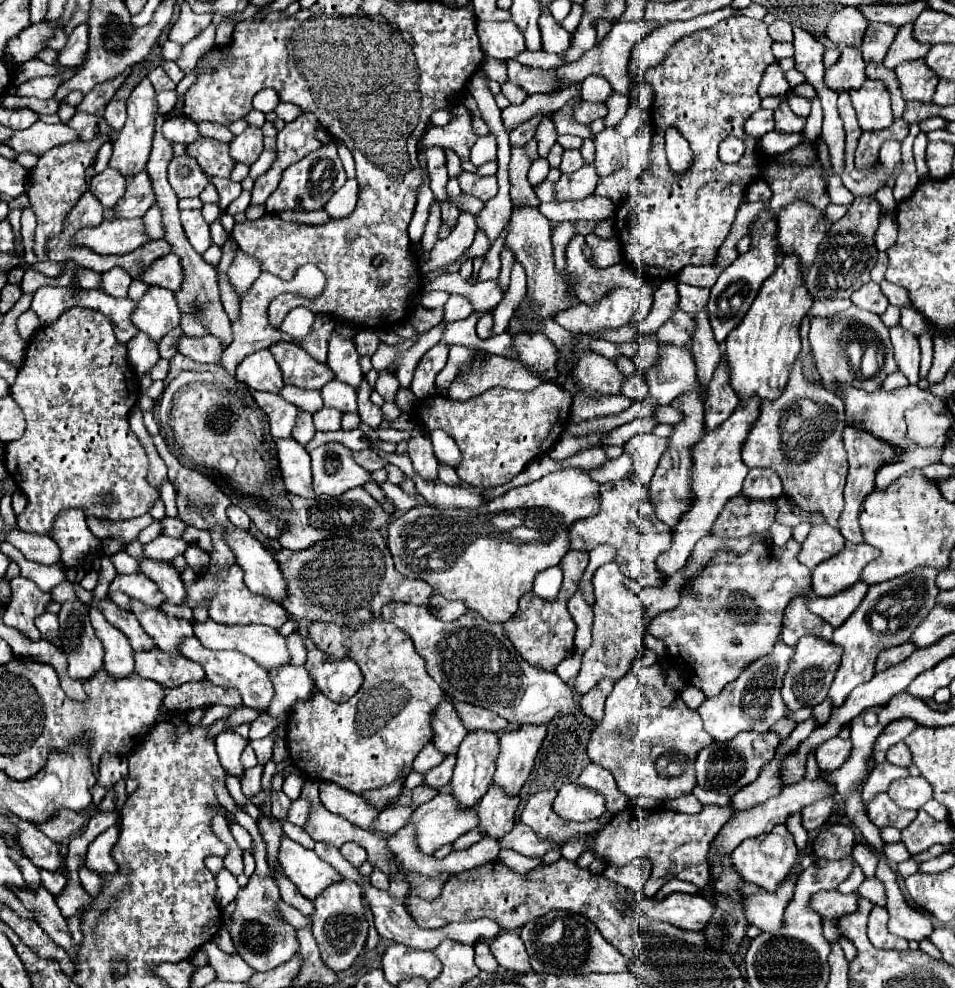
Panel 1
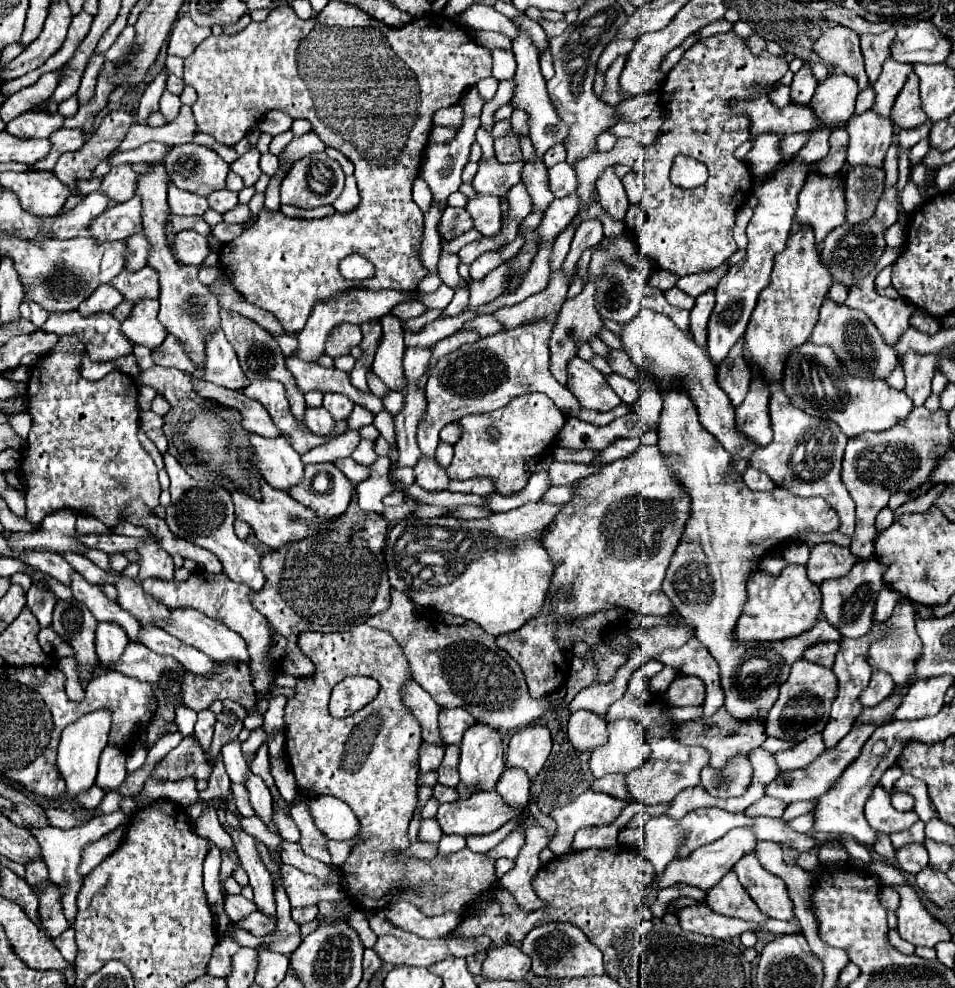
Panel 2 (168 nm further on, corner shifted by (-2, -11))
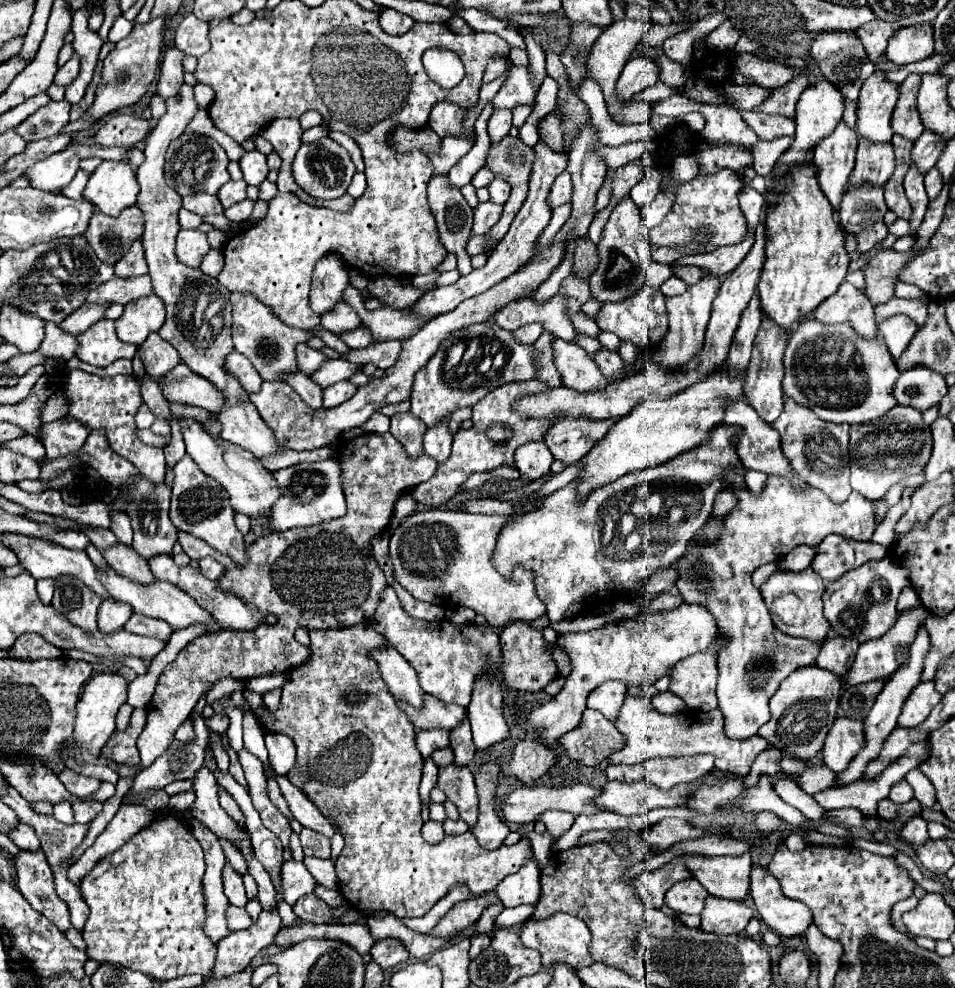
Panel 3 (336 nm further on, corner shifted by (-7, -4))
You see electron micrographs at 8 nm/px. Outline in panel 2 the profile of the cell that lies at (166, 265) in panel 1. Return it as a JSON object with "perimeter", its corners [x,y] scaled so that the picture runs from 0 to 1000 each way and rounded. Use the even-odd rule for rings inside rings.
{"perimeter":[[[156,269],[146,275],[127,275],[114,287],[139,308],[152,302],[166,302],[166,277]]]}

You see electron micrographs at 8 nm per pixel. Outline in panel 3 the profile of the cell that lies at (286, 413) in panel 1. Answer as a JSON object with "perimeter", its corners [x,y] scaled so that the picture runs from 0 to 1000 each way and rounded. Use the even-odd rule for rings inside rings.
{"perimeter":[[[193,367],[174,378],[170,396],[178,408],[205,410],[214,412],[220,418],[228,418],[237,406],[235,396],[230,396],[226,390],[220,390],[220,386],[207,378],[201,378],[201,373],[197,373]]]}

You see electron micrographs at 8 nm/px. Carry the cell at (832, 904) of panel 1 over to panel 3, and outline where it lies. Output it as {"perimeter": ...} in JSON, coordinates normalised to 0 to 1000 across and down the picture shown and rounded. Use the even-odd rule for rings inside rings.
{"perimeter":[[[741,906],[733,928],[735,928],[735,936],[733,936],[735,942],[750,946],[773,946],[790,928],[790,922],[781,914]]]}

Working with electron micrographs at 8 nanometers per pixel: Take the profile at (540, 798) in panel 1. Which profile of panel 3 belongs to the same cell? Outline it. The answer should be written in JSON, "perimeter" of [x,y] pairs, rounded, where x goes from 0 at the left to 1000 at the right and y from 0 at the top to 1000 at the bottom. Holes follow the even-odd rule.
{"perimeter":[[[555,867],[538,886],[526,890],[519,904],[528,918],[561,916],[565,910],[565,880],[559,867]]]}

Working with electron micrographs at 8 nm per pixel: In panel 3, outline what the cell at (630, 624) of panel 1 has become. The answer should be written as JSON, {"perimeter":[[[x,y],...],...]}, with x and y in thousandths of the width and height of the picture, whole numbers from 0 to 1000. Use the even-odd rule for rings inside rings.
{"perimeter":[[[637,689],[628,695],[624,695],[616,703],[616,718],[624,718],[635,728],[643,730],[653,712],[653,705],[655,705],[655,693],[651,689]]]}

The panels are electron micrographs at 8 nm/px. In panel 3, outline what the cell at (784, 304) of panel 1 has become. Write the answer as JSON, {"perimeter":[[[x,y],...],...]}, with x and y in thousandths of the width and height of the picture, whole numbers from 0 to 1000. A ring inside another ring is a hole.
{"perimeter":[[[831,169],[813,191],[821,193],[821,199],[817,199],[817,205],[804,216],[804,262],[796,278],[794,301],[800,321],[827,335],[827,329],[846,323],[865,301],[875,297],[890,260],[882,248],[882,230],[875,226],[871,210],[857,189],[852,169]]]}

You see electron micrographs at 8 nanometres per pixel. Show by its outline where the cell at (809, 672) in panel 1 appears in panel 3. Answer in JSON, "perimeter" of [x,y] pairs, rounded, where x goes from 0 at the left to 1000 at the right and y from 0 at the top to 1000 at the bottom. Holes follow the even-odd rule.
{"perimeter":[[[846,673],[834,677],[829,685],[823,685],[815,695],[815,701],[806,707],[808,728],[796,736],[796,744],[804,748],[813,758],[825,760],[829,766],[850,768],[861,758],[863,746],[875,728],[875,718],[882,701],[880,685],[859,677],[857,673]]]}

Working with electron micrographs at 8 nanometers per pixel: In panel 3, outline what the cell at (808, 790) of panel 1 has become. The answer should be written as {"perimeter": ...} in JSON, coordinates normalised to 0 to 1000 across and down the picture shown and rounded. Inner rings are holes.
{"perimeter":[[[716,867],[706,869],[702,873],[697,873],[691,880],[685,882],[676,882],[670,888],[666,888],[666,902],[672,908],[672,912],[679,918],[691,920],[695,914],[695,904],[710,892],[716,892],[723,888],[720,878],[716,876]]]}

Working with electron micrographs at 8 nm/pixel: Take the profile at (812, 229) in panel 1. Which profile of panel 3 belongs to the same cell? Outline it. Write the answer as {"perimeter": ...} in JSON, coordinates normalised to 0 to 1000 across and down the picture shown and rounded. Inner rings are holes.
{"perimeter":[[[880,124],[873,135],[861,141],[852,151],[850,163],[857,171],[857,187],[873,214],[880,214],[884,187],[888,187],[888,179],[896,167],[896,147],[896,133]]]}

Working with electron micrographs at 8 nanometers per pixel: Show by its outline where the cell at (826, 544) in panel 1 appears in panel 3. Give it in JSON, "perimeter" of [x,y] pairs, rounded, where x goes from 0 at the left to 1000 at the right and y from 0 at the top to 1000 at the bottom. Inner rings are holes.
{"perimeter":[[[867,541],[857,554],[850,576],[865,588],[875,588],[884,580],[913,568],[926,566],[928,554],[915,548],[894,548],[882,541]]]}

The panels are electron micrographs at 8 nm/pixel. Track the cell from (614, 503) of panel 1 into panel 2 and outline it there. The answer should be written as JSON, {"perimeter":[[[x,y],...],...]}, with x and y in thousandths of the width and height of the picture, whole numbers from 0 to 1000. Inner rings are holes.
{"perimeter":[[[671,449],[661,462],[648,464],[631,472],[625,480],[604,486],[600,504],[590,510],[590,516],[566,540],[566,551],[581,571],[573,599],[573,607],[577,609],[577,619],[581,621],[581,626],[600,628],[644,613],[696,623],[705,615],[705,611],[694,601],[692,589],[701,575],[703,563],[711,553],[721,522],[724,504],[707,486],[705,476],[701,476],[698,472],[696,460],[688,451]]]}

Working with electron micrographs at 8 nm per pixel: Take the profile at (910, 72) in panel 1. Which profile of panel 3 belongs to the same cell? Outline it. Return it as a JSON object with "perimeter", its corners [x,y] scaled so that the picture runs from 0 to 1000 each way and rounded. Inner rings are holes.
{"perimeter":[[[951,76],[942,86],[942,100],[934,114],[934,131],[936,135],[947,137],[949,141],[961,141],[968,135],[963,127],[963,116],[959,114],[959,94],[963,88],[963,76]]]}

